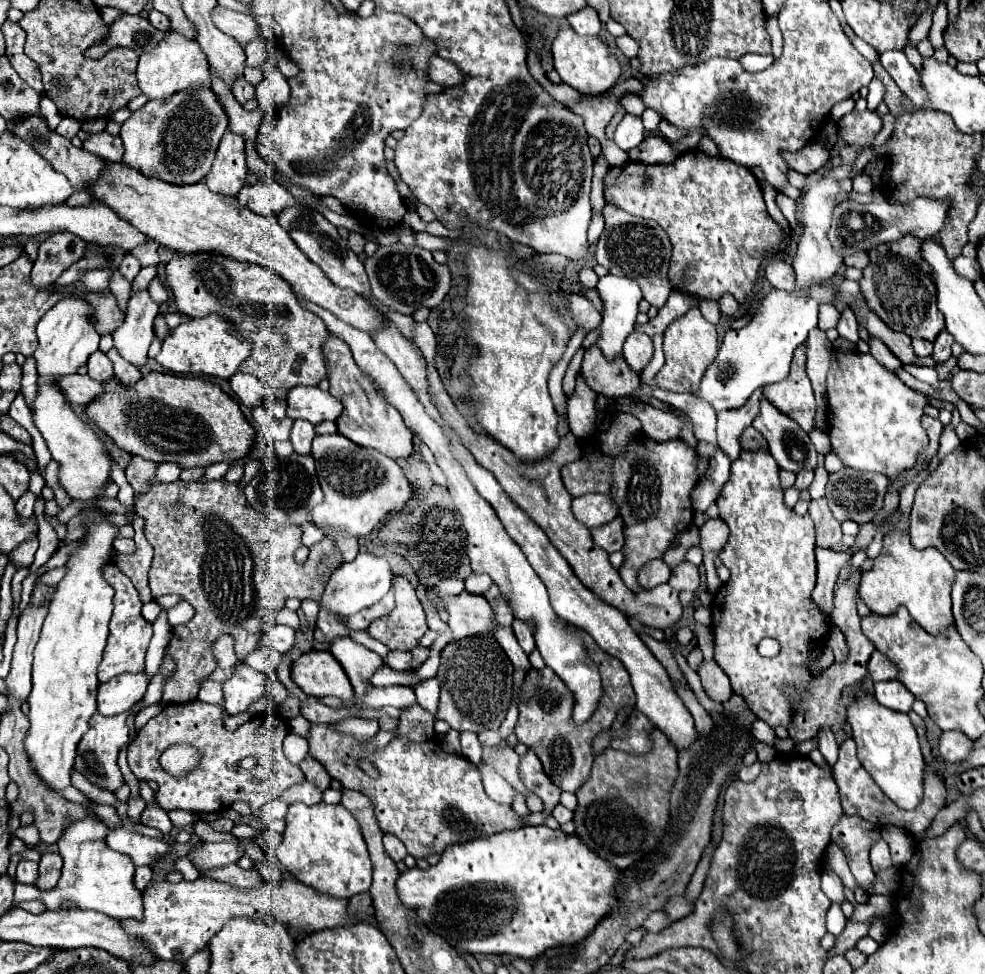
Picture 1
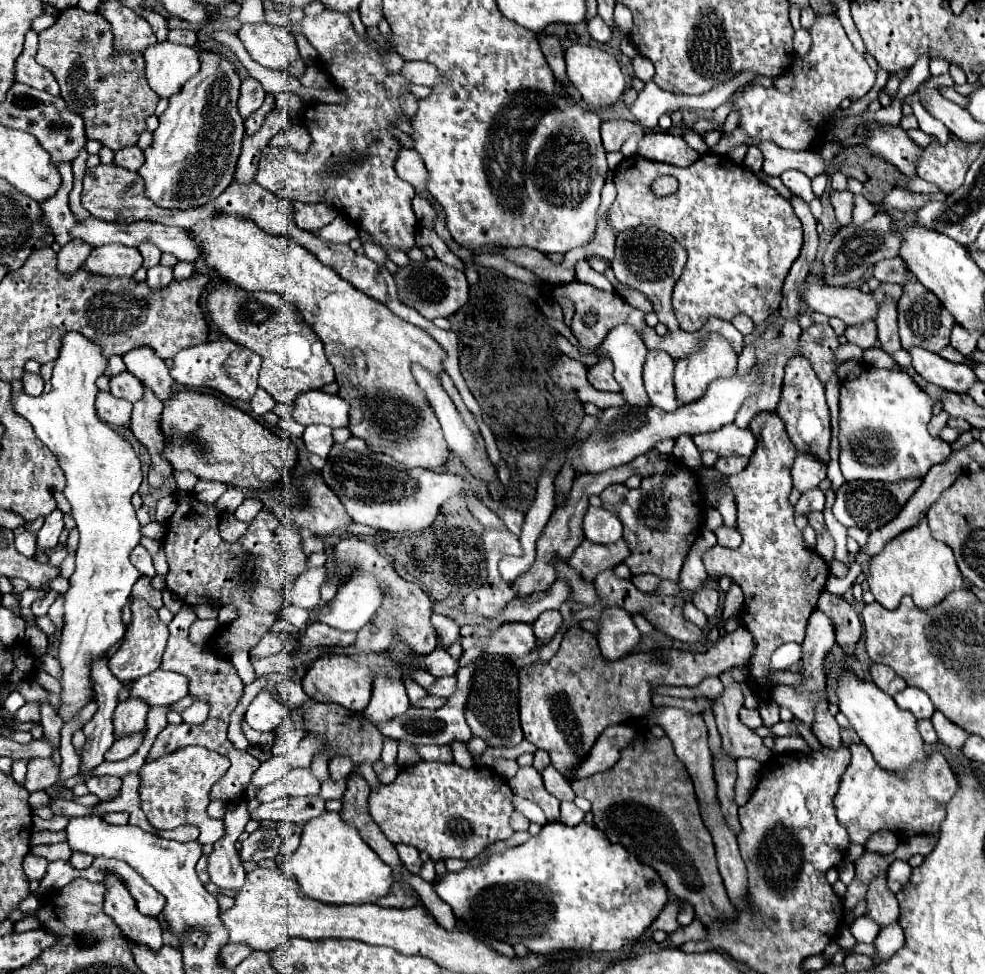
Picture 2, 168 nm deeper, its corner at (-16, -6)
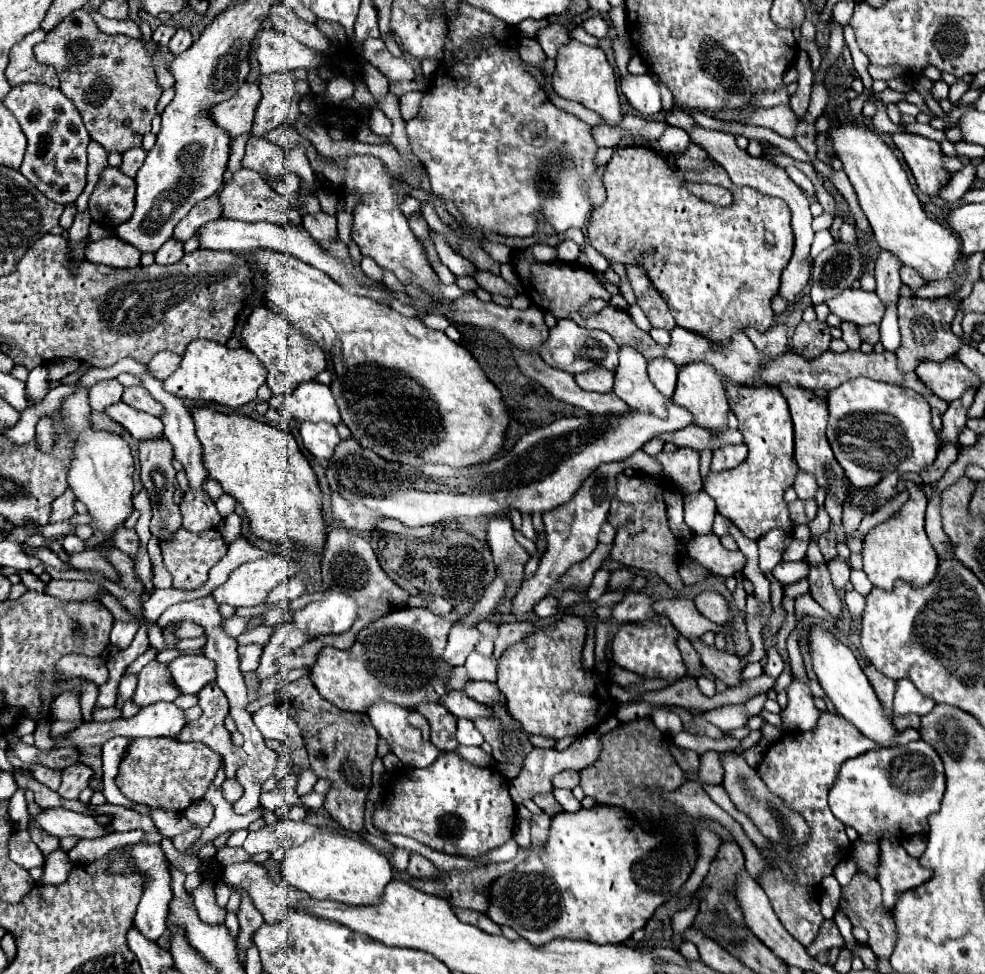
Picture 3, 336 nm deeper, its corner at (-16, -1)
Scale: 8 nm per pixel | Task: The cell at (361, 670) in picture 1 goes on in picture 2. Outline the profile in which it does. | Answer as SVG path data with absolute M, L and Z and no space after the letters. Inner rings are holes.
M376 677L372 699L364 709L364 715L372 723L386 723L406 713L408 707L410 707L410 701L400 681L390 681L388 677Z

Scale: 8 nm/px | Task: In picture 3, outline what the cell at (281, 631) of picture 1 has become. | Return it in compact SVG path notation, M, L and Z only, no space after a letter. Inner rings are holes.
M246 644L246 646L238 646L238 654L240 654L240 670L242 670L242 672L256 670L258 664L260 664L262 646L260 646L260 644Z

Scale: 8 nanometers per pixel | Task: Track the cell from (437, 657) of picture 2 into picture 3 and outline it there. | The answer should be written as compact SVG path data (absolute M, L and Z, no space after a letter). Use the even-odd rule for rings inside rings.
M454 624L454 632L450 632L448 646L442 654L444 662L450 666L464 666L468 654L474 650L478 638L480 638L480 632L476 628L462 628L460 624Z

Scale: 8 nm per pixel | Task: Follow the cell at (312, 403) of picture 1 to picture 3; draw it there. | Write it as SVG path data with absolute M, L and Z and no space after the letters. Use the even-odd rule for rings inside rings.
M316 380L304 382L294 392L290 392L284 408L298 422L306 422L306 420L310 422L322 420L330 424L342 422L330 386L324 386Z

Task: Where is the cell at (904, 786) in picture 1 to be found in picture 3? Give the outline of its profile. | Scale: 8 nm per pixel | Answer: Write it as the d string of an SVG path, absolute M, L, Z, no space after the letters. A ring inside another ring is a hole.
M814 626L810 632L810 652L812 652L812 664L818 676L818 682L824 688L826 696L836 706L836 712L842 718L846 718L850 724L854 724L866 738L876 740L880 746L894 746L898 730L892 724L892 716L884 714L884 706L880 704L872 684L864 676L852 650L830 632L824 632L822 628Z

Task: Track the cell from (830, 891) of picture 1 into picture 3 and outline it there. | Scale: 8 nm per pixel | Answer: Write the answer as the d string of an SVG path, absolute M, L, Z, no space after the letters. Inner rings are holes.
M852 862L852 864L840 864L840 866L834 870L834 876L838 878L840 886L848 886L848 882L852 880L854 874L856 874L856 866L854 866L854 862Z

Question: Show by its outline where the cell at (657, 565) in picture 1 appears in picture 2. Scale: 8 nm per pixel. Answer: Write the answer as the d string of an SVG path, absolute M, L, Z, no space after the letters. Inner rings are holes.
M634 575L630 581L632 581L632 583L636 585L636 589L640 589L642 593L654 593L656 587L658 587L658 583L660 583L660 579L658 579L656 575Z

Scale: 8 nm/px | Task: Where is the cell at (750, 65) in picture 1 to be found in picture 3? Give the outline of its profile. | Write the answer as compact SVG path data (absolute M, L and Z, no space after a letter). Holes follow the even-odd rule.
M626 76L620 80L622 82L622 94L626 96L628 104L642 114L644 118L650 118L654 114L658 114L662 110L662 102L660 102L660 92L658 92L658 84L648 76Z

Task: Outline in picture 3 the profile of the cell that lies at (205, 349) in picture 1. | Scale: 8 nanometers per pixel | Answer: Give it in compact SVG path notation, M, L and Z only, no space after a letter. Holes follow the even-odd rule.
M192 340L182 356L178 370L164 380L164 388L180 398L212 400L230 408L240 408L242 404L256 398L256 390L264 384L264 380L266 368L250 350L234 350L212 340Z

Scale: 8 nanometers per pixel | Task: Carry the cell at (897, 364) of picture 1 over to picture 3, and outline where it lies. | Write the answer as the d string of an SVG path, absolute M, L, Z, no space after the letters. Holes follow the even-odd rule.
M880 252L878 260L876 260L876 294L882 300L884 306L896 306L898 298L900 298L900 288L902 288L902 280L898 276L900 270L900 260L896 256L892 256L890 252Z

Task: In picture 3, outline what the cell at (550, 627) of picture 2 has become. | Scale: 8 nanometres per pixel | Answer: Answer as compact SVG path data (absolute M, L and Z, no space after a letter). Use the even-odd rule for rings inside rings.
M546 596L544 600L540 600L538 604L536 604L536 616L540 616L540 618L546 618L546 616L554 616L556 612L558 612L558 600L556 598L552 598L552 596Z

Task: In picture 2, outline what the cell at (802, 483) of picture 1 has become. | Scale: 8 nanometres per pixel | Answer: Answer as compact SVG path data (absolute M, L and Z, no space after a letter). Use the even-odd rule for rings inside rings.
M816 487L808 493L802 493L798 503L794 505L796 515L810 515L812 511L822 511L824 509L824 493Z

